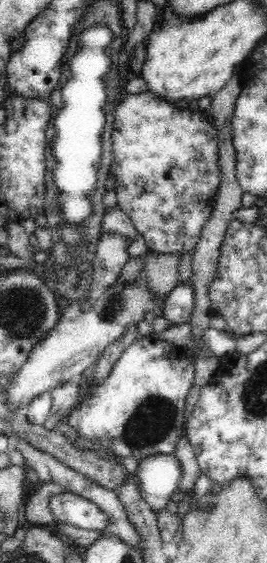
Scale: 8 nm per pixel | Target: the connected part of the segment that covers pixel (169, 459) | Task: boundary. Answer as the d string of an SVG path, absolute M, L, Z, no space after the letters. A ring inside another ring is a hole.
M156 453L138 460L133 474L141 496L154 513L170 501L170 495L178 487L180 473L180 462L174 454Z

